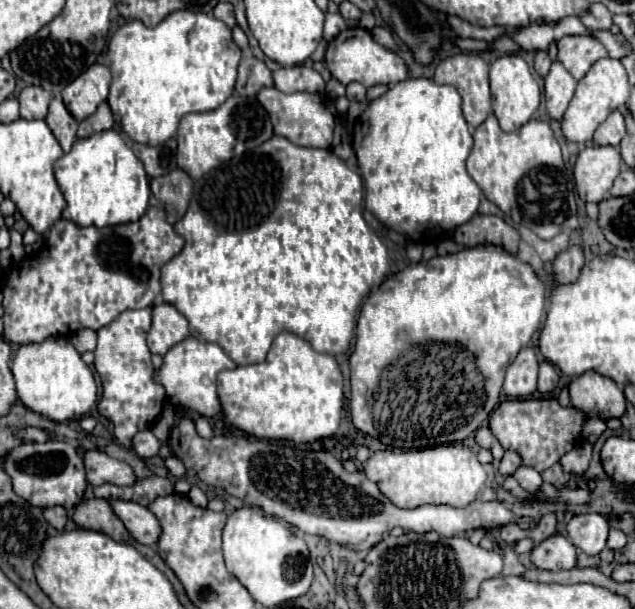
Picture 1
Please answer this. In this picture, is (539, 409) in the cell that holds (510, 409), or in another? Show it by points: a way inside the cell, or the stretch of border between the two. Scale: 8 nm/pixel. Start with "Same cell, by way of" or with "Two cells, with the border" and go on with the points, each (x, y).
Same cell, by way of (525, 406)

